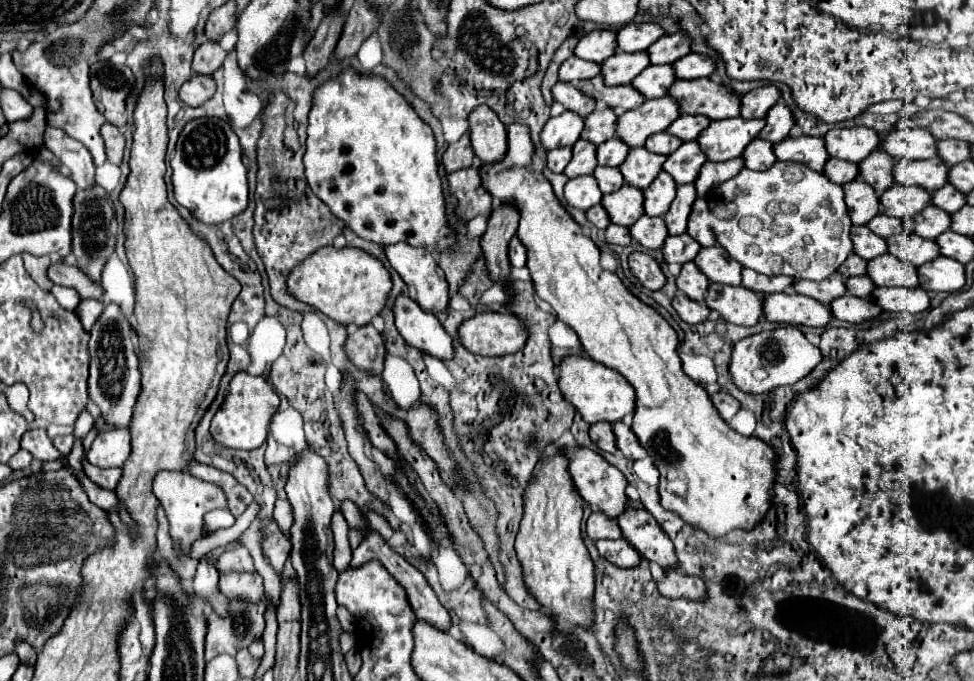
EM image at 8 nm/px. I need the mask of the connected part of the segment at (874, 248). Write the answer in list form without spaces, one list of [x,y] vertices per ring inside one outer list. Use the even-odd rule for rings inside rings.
[[[853,226],[851,238],[853,238],[853,244],[855,244],[855,254],[859,254],[865,260],[873,260],[873,258],[887,252],[885,238],[877,236],[875,232],[869,232],[867,226]]]

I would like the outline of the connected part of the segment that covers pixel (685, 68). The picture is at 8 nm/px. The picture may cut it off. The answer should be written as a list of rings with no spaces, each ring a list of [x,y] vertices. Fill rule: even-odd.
[[[691,52],[691,54],[687,54],[685,58],[677,60],[677,62],[673,64],[673,68],[675,68],[675,76],[677,76],[677,78],[693,80],[693,78],[711,76],[711,74],[715,72],[715,60],[709,58],[709,56]]]

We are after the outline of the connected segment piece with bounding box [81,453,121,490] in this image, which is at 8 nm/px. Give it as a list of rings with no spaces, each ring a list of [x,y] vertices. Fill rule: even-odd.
[[[84,453],[81,464],[83,464],[83,472],[101,488],[109,488],[109,490],[115,490],[115,486],[119,484],[119,478],[121,478],[121,468],[109,468],[109,470],[101,470],[93,464],[89,464],[86,459],[86,453]]]

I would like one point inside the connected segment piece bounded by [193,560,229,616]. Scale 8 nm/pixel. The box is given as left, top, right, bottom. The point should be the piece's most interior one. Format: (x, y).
(206, 584)

